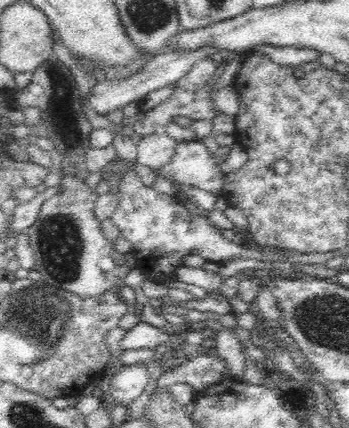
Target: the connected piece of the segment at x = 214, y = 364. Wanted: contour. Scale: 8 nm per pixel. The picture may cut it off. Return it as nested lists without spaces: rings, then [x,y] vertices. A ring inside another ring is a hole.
[[[196,355],[187,358],[185,363],[167,369],[156,381],[157,387],[170,388],[177,383],[186,383],[196,391],[207,389],[209,385],[230,377],[225,362],[213,355]]]

